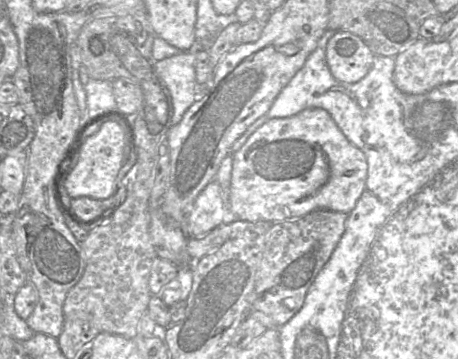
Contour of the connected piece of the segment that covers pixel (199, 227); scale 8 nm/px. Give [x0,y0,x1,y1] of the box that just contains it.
[184,155,239,239]

